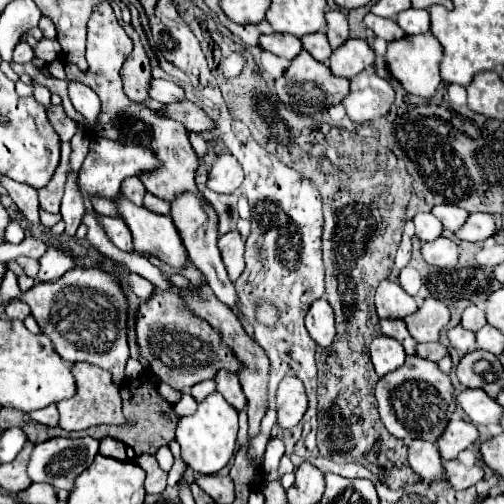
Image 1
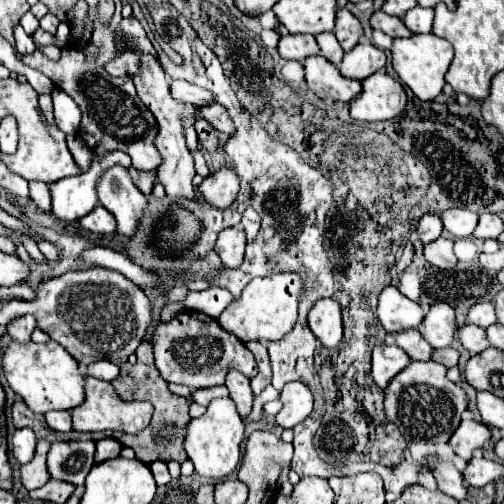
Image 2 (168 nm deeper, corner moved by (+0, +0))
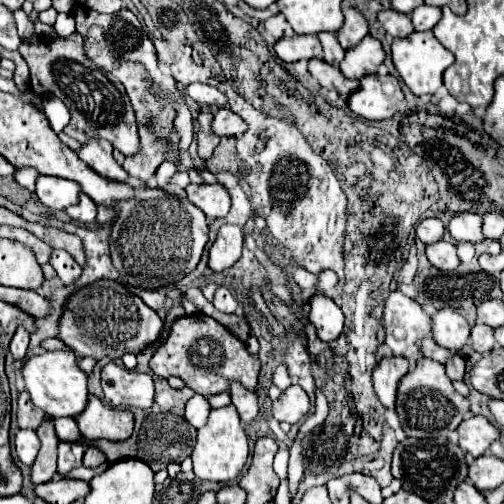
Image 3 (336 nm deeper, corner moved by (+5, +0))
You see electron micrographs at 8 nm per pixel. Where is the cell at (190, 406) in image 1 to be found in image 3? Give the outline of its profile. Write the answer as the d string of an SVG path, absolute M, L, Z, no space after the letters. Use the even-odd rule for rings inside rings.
M193 395L187 405L185 405L185 419L193 425L193 427L203 427L207 423L211 405L203 395Z

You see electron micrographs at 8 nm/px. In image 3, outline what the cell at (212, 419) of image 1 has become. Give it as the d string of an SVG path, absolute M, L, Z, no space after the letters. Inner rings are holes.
M229 405L229 407L221 407L221 409L211 409L207 425L203 425L197 431L197 441L195 441L193 453L191 453L195 475L205 481L229 483L243 471L247 457L249 457L249 443L247 443L245 429L239 421L235 407Z

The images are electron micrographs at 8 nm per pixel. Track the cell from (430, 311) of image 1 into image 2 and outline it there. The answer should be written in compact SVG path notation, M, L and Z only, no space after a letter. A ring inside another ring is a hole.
M438 301L430 307L428 315L424 317L422 325L418 327L420 335L434 347L450 347L454 333L456 333L456 319L454 319L454 309L444 303Z

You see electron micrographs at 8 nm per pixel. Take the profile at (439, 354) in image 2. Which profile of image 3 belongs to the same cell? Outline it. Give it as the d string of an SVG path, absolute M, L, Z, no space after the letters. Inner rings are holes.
M455 355L453 359L449 359L449 363L445 363L447 367L447 375L451 381L463 381L465 377L465 359L461 355Z

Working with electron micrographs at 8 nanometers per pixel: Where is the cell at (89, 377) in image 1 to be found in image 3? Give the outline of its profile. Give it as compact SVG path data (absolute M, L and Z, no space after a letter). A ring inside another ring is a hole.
M91 395L87 409L77 417L77 425L85 439L125 441L133 433L133 413L127 409L113 409Z

